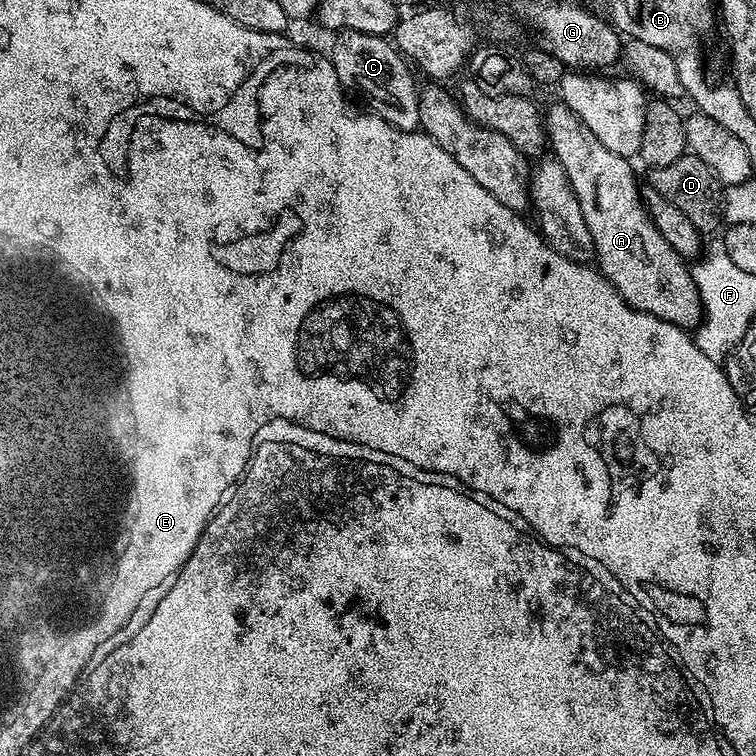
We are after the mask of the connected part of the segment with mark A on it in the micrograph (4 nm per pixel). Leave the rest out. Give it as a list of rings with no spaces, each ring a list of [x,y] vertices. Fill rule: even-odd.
[[[563,102],[555,103],[548,109],[545,107],[542,112],[546,144],[550,152],[552,148],[551,155],[560,163],[562,170],[566,170],[566,178],[578,198],[582,218],[586,218],[586,230],[592,239],[592,251],[598,271],[614,285],[620,297],[631,308],[654,314],[656,318],[662,318],[685,330],[695,329],[702,319],[702,309],[692,269],[666,239],[662,238],[658,226],[654,226],[648,211],[644,209],[644,200],[640,197],[642,184],[641,181],[636,181],[636,172],[632,169],[633,161],[629,157],[614,154],[614,150],[609,150],[607,146],[602,146],[590,126],[586,126],[586,122],[582,122],[582,118],[574,114],[574,110],[570,110]]]

